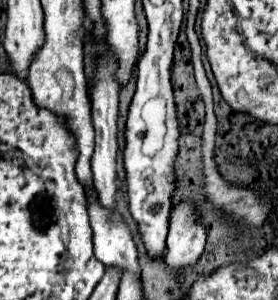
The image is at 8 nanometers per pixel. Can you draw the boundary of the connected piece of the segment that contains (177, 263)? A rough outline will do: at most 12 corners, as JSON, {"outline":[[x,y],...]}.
{"outline":[[194,205],[174,207],[164,261],[180,273],[198,261],[206,231]]}

